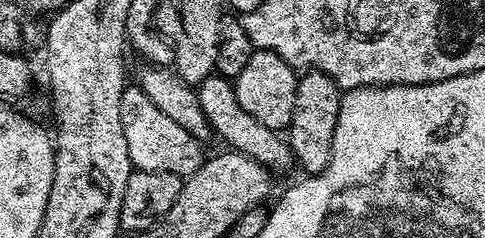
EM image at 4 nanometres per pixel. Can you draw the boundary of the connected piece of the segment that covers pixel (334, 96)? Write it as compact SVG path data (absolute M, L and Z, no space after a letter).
M309 70L298 79L295 90L295 114L291 114L291 122L287 129L287 143L293 152L296 167L298 169L301 167L302 173L322 172L333 157L331 142L335 136L335 122L339 122L342 95L342 89L337 87L337 83L321 72Z

